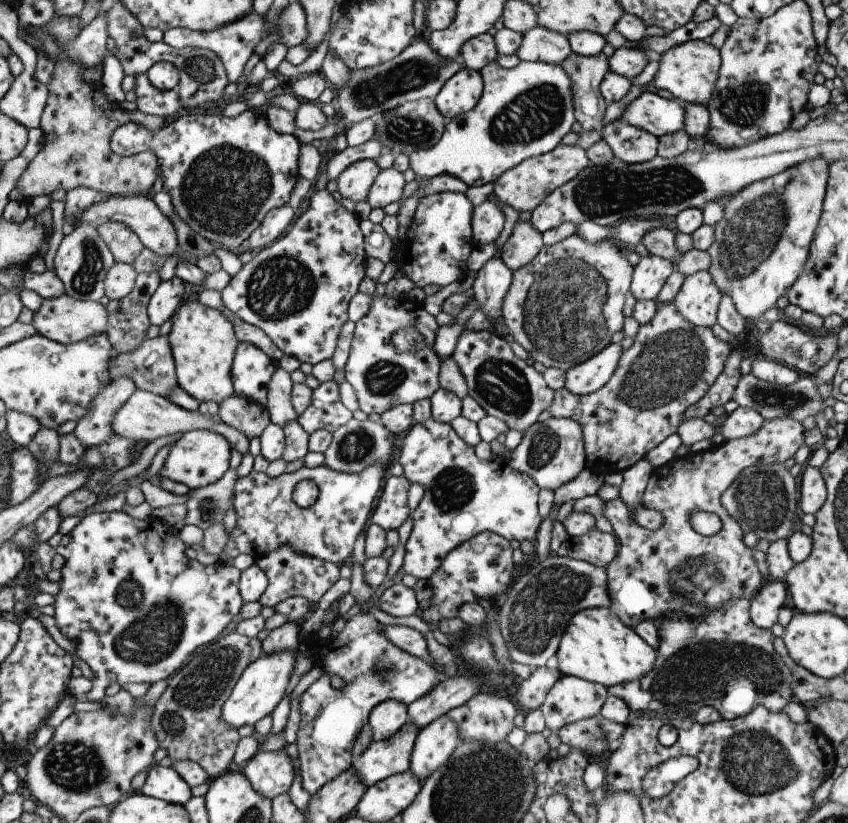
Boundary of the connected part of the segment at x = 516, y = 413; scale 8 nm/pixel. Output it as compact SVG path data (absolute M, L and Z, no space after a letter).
M463 329L450 358L463 375L467 394L486 414L504 422L508 429L522 432L550 407L554 390L548 387L542 374L537 373L529 361L515 357L509 345L496 332Z

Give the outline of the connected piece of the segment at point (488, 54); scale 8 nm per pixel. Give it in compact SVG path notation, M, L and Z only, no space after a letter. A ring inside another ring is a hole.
M481 33L467 39L459 49L460 60L465 68L478 71L482 66L495 61L499 56L494 40L488 33Z

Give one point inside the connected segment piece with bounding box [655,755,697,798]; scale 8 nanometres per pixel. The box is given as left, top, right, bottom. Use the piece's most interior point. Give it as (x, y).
(668, 773)

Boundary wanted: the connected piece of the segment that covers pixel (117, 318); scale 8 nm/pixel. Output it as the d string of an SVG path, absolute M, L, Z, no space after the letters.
M157 271L136 274L131 292L104 306L107 315L104 333L110 340L113 356L131 352L142 343L143 331L150 324L146 306L159 282Z

